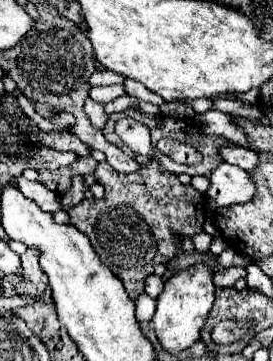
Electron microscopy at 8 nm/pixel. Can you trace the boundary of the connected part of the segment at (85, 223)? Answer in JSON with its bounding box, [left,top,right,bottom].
[68,161,206,301]

